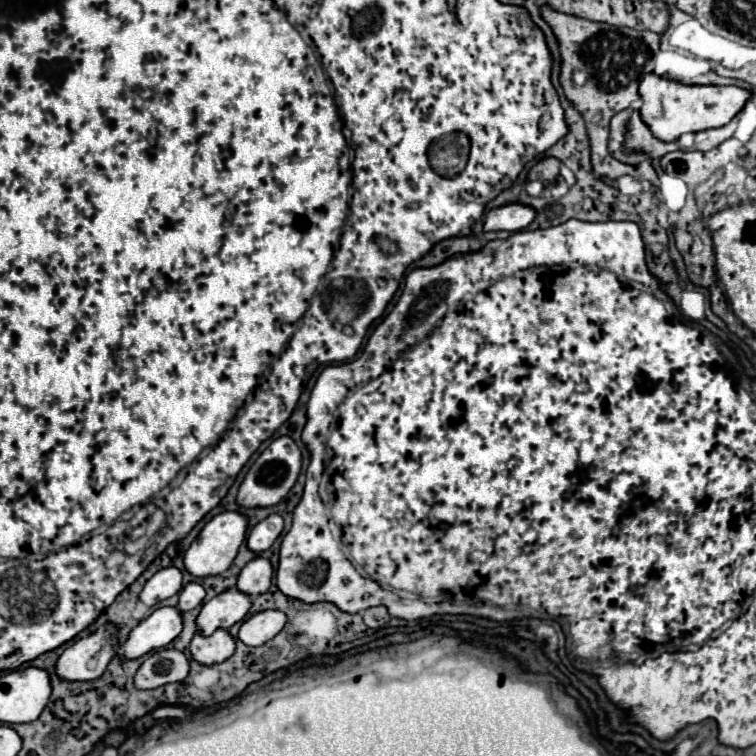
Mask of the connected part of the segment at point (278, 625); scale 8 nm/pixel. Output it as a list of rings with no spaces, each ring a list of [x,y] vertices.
[[[276,609],[260,611],[260,613],[254,613],[252,617],[242,621],[240,631],[238,631],[238,639],[244,645],[258,647],[258,645],[264,645],[266,641],[270,641],[272,637],[276,637],[284,625],[286,625],[284,613],[280,613]]]

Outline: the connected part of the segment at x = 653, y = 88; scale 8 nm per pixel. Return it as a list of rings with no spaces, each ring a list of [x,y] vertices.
[[[654,73],[644,75],[638,85],[642,99],[640,119],[648,125],[650,133],[660,141],[676,141],[684,133],[696,133],[706,129],[724,127],[750,99],[750,93],[740,87],[716,87],[716,85],[680,85],[670,79],[662,79]]]

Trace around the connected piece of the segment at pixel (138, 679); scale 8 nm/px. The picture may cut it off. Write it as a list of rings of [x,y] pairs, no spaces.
[[[176,649],[154,651],[134,675],[136,689],[156,689],[168,683],[180,683],[186,679],[190,663],[184,653]]]

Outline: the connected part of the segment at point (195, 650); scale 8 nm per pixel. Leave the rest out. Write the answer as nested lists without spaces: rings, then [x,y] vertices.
[[[218,629],[210,637],[196,633],[190,643],[190,653],[194,661],[202,665],[214,665],[214,663],[222,663],[228,657],[232,657],[234,647],[236,643],[230,637],[230,633],[224,629]]]

